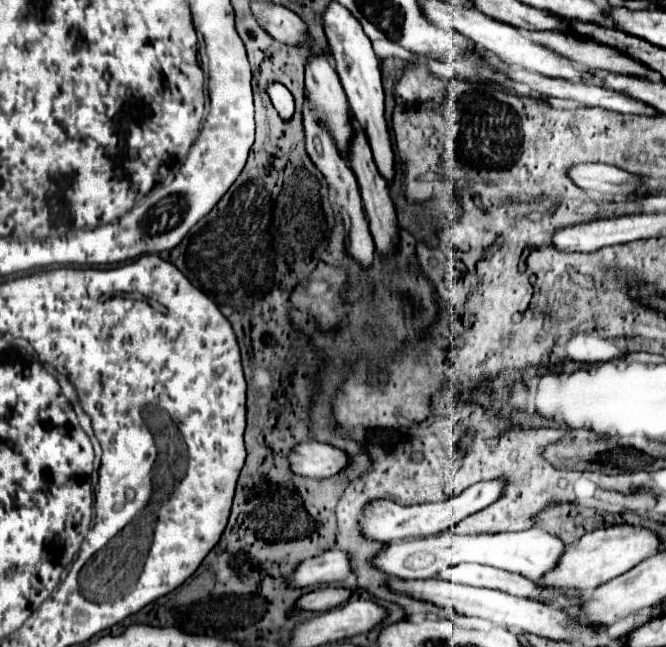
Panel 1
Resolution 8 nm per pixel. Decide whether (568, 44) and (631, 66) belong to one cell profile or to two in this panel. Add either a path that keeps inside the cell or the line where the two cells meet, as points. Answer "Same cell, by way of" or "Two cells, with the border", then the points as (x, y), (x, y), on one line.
Same cell, by way of (599, 57)

